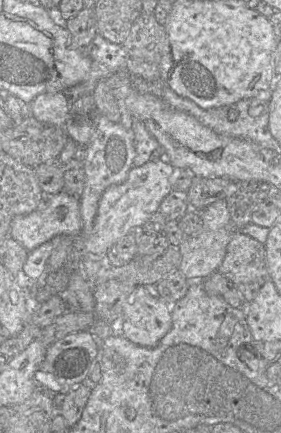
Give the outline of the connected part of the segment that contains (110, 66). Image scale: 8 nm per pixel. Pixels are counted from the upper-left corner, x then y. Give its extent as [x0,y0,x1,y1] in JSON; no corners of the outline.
[64,32,127,106]

